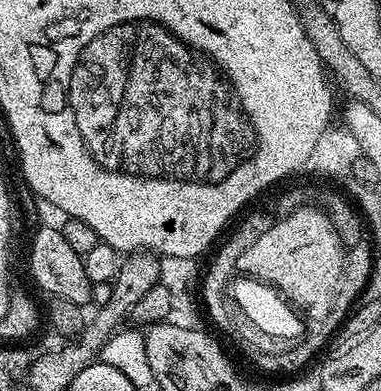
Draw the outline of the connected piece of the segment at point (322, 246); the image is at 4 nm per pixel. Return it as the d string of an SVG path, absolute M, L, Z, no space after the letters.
M306 204L290 209L286 218L278 217L273 226L239 256L241 270L249 270L249 274L261 274L261 278L269 278L269 282L277 282L293 302L301 302L309 314L325 314L329 310L329 302L333 302L333 286L337 286L337 274L341 274L341 238L335 232L335 224L329 219L324 209Z

